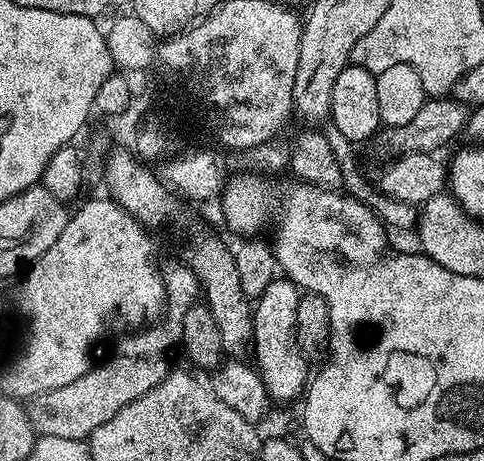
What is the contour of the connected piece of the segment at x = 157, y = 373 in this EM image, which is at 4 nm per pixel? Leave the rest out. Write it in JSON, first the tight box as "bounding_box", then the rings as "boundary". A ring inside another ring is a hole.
{"bounding_box":[27,265,201,440],"boundary":[[[188,265],[180,266],[164,268],[165,305],[163,314],[156,322],[134,330],[126,339],[119,340],[113,356],[103,360],[101,364],[98,362],[90,366],[89,371],[79,377],[79,381],[71,381],[71,385],[63,385],[59,389],[51,389],[32,397],[27,410],[38,436],[88,440],[90,433],[99,429],[103,421],[111,421],[111,417],[115,417],[115,413],[119,413],[123,405],[131,405],[131,401],[165,380],[165,376],[171,371],[169,347],[176,348],[180,344],[183,319],[201,295],[201,285],[193,270]]]}

